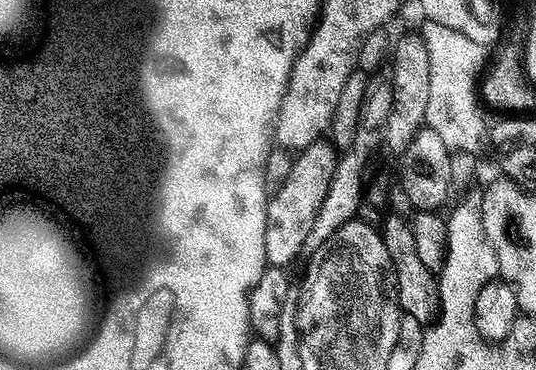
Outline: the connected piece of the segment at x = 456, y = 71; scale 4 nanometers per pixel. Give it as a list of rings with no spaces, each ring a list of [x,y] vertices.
[[[424,21],[421,33],[429,51],[429,112],[426,129],[437,132],[447,149],[461,154],[480,153],[487,138],[487,118],[481,105],[481,75],[489,62],[489,54],[477,40],[445,28],[445,24]]]

